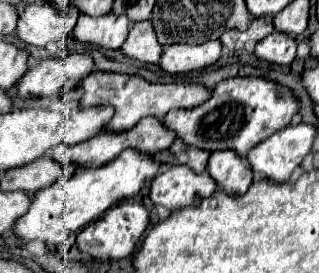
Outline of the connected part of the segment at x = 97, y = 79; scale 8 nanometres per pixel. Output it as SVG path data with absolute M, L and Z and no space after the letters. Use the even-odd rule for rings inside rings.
M92 72L80 82L80 88L84 90L84 96L80 100L82 106L114 106L116 114L108 122L106 130L112 132L124 132L136 126L146 116L166 116L166 112L174 108L192 108L210 98L210 88L204 84L152 84L142 76L130 76L130 74L116 74L116 72Z

